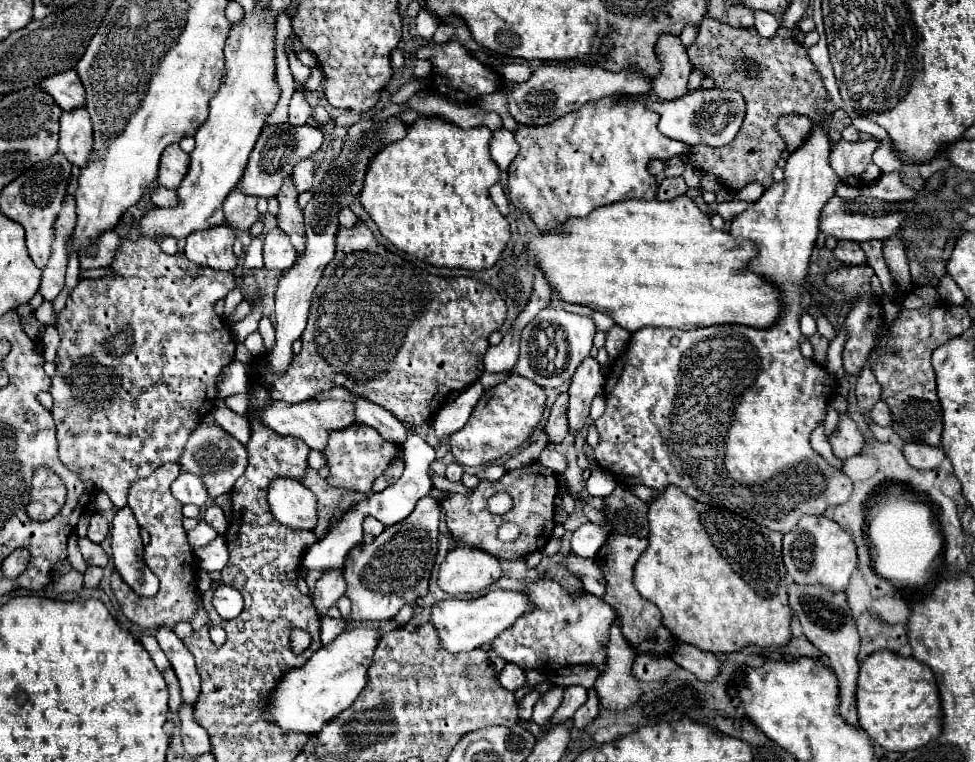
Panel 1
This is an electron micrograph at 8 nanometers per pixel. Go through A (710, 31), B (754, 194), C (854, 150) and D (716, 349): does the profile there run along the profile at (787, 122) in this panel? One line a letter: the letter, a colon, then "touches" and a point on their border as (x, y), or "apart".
A: touches (783, 115)
B: apart
C: apart
D: touches (803, 140)

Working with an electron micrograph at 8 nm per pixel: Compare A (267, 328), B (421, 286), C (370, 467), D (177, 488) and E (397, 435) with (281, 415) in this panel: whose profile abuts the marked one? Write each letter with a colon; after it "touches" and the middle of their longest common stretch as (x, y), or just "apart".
A: apart
B: touches (281, 400)
C: touches (336, 430)
D: apart
E: touches (353, 410)

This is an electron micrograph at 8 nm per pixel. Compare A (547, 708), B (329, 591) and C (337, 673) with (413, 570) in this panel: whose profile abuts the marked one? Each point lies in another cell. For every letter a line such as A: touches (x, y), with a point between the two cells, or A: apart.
A: apart
B: touches (344, 581)
C: touches (335, 637)

